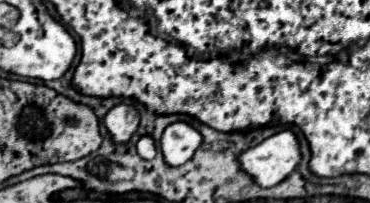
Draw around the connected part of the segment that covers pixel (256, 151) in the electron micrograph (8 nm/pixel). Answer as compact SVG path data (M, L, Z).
M284 129L284 131L278 131L276 135L264 139L260 145L256 147L250 147L248 151L244 151L240 155L240 165L242 169L254 177L254 181L260 185L260 187L274 187L278 183L282 183L286 177L290 177L292 171L298 169L302 161L302 151L300 151L300 141L298 137L294 135L294 131L290 129Z

